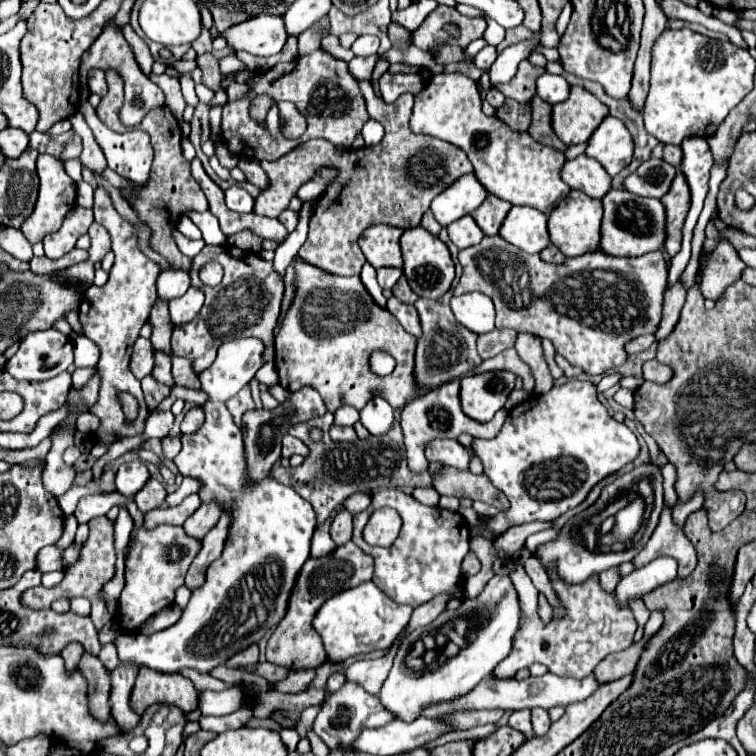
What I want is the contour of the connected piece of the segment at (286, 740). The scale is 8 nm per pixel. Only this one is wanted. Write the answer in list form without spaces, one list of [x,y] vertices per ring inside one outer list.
[[[286,728],[280,732],[281,740],[287,746],[289,753],[296,750],[300,736],[294,728]]]

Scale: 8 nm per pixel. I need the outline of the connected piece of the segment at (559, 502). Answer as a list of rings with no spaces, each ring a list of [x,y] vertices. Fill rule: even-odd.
[[[569,380],[563,386],[555,386],[547,394],[533,394],[529,400],[513,408],[501,432],[491,440],[475,438],[471,444],[471,452],[481,460],[485,476],[493,482],[493,486],[499,486],[511,506],[509,510],[499,512],[485,521],[479,520],[473,507],[460,506],[458,513],[467,520],[469,526],[474,526],[481,532],[489,532],[493,538],[497,538],[511,526],[535,520],[555,520],[567,510],[575,508],[585,500],[587,492],[601,478],[617,472],[621,466],[631,462],[639,452],[639,444],[635,434],[625,424],[619,424],[607,414],[607,408],[597,398],[595,384],[591,384],[589,380]]]

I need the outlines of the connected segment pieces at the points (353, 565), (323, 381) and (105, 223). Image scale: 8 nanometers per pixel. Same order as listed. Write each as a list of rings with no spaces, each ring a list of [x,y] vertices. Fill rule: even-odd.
[[[347,542],[335,548],[333,554],[327,554],[323,558],[309,558],[299,572],[295,590],[289,598],[285,618],[277,624],[277,628],[273,630],[267,642],[267,660],[277,666],[285,666],[289,670],[319,668],[327,660],[327,654],[321,636],[313,630],[313,618],[317,610],[339,590],[355,588],[363,582],[369,582],[371,578],[373,578],[373,558],[363,550],[359,550],[355,542]]]
[[[297,262],[297,298],[293,306],[289,308],[279,334],[275,336],[275,366],[279,372],[279,384],[289,390],[297,392],[305,386],[315,388],[321,398],[327,404],[329,412],[335,412],[339,408],[339,398],[343,398],[345,404],[361,410],[373,396],[373,390],[379,390],[383,398],[389,400],[391,406],[399,408],[405,402],[421,398],[427,390],[423,390],[415,380],[415,350],[417,350],[417,338],[413,338],[405,328],[389,314],[387,308],[381,308],[367,292],[359,276],[335,276],[327,274],[323,270],[317,270],[315,266],[309,266],[305,262]],[[375,350],[389,352],[397,366],[389,376],[377,376],[371,372],[369,358]]]
[[[103,188],[95,190],[93,212],[95,212],[95,222],[101,224],[109,232],[111,242],[113,242],[111,250],[115,252],[115,264],[109,272],[111,274],[109,282],[101,288],[91,286],[87,290],[81,306],[79,306],[79,318],[83,324],[85,336],[91,338],[101,348],[101,360],[97,364],[97,372],[101,378],[101,390],[99,390],[99,400],[91,408],[91,412],[101,418],[99,430],[91,436],[91,440],[97,444],[97,442],[115,442],[123,436],[135,436],[135,434],[143,432],[149,410],[147,410],[145,400],[143,400],[141,382],[129,370],[129,358],[133,352],[131,348],[139,336],[139,330],[147,322],[149,310],[157,298],[155,282],[157,282],[161,268],[137,250],[135,228],[115,212],[115,208],[111,206],[109,194]],[[121,392],[133,394],[139,402],[139,414],[131,422],[127,422],[127,416],[123,412],[123,406],[119,400]]]

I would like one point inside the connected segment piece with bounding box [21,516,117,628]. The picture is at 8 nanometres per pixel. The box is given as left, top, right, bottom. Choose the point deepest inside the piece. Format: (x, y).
(96, 566)

